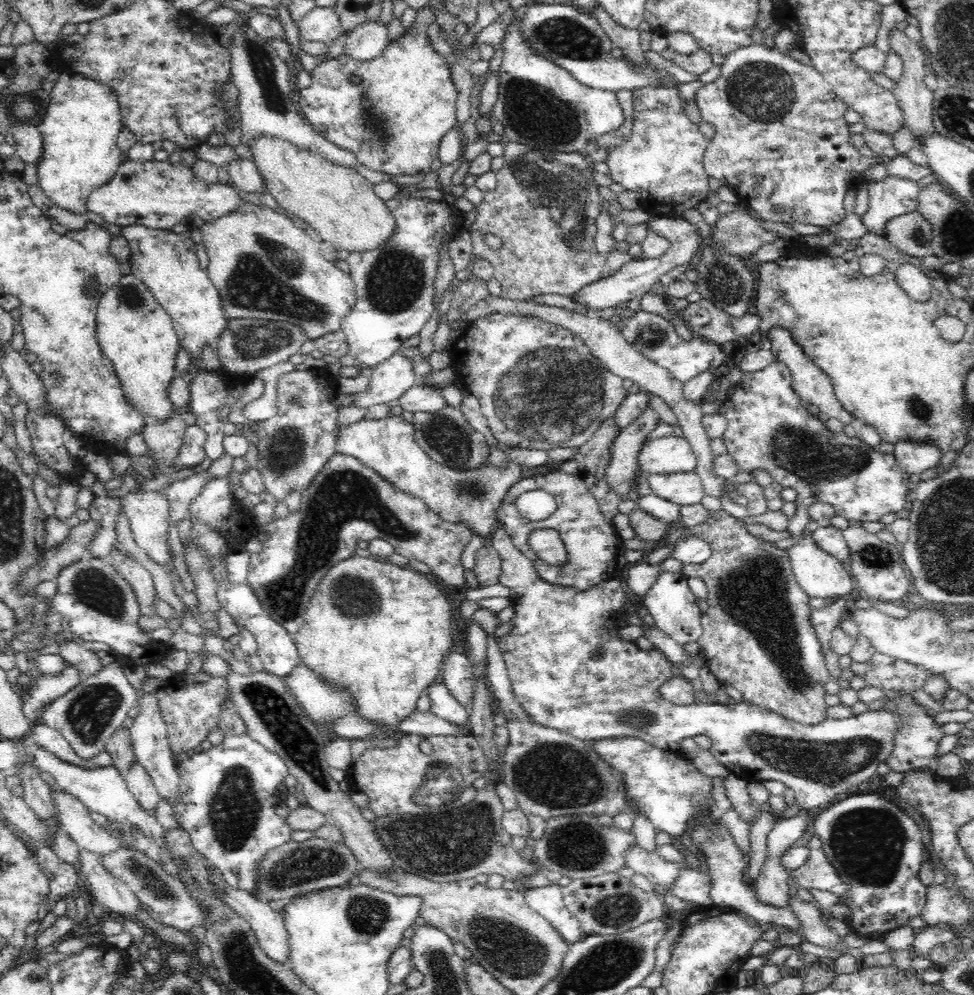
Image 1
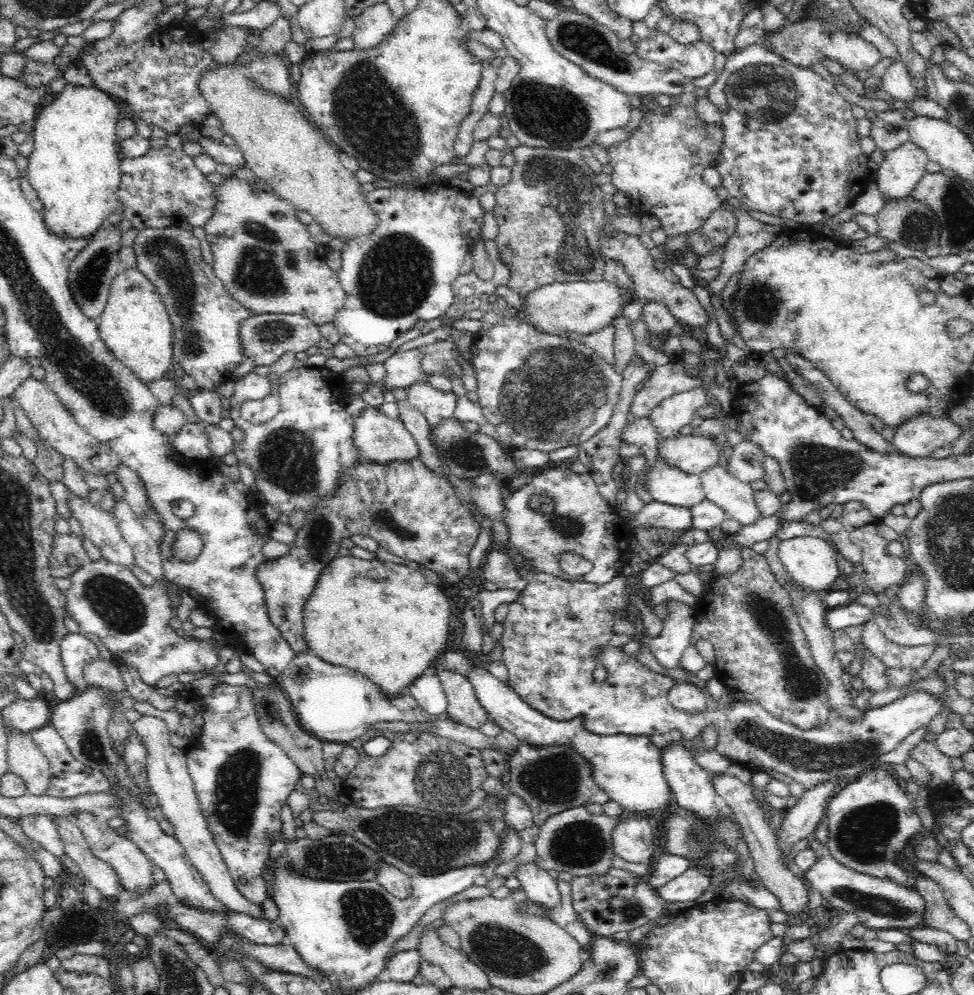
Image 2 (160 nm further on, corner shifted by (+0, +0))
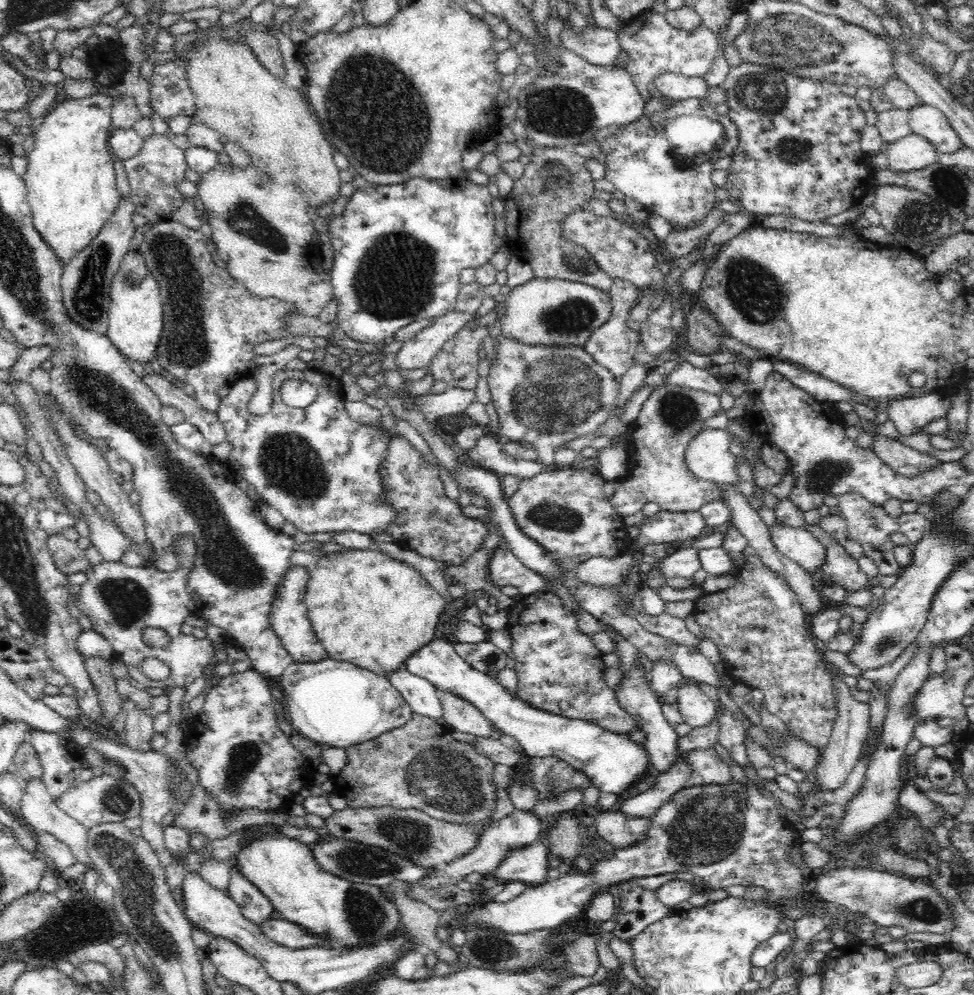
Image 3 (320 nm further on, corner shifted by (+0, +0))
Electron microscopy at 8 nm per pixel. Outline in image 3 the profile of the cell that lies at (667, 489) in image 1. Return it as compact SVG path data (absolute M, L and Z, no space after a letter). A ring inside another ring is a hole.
M680 385L653 387L627 436L631 455L628 478L616 484L614 494L609 497L616 513L629 517L642 511L647 502L655 502L662 511L693 512L712 500L720 500L720 485L698 478L684 461L690 440L707 428L704 420L714 418L720 411L717 394Z

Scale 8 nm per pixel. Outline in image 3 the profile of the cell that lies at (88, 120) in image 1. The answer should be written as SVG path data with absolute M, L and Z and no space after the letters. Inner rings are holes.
M104 93L92 94L81 99L65 99L55 105L35 132L32 151L28 151L27 169L23 174L26 198L32 211L34 229L41 235L50 249L67 266L108 223L121 199L116 187L113 161L116 157L108 145L112 131L111 110L114 101Z

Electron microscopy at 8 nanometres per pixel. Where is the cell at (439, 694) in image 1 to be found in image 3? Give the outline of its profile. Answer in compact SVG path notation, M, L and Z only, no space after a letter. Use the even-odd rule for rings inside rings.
M405 668L391 672L387 679L412 708L412 713L429 717L434 721L443 717L440 692L431 682L408 672Z

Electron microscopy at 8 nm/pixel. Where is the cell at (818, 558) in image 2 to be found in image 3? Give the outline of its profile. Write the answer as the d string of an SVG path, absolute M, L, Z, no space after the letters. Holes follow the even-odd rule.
M776 523L769 527L769 533L776 548L785 557L804 567L810 575L818 570L826 558L825 546L806 529Z

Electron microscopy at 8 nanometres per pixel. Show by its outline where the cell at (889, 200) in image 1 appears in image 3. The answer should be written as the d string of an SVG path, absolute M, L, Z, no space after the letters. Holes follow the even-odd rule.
M914 133L889 144L885 153L888 169L896 173L921 169L936 161L939 155L932 143Z

